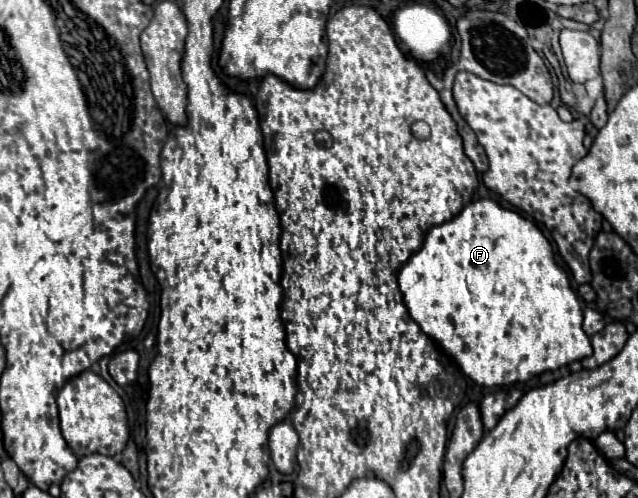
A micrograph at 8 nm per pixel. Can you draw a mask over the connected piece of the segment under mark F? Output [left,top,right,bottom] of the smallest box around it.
[398,199,592,387]

